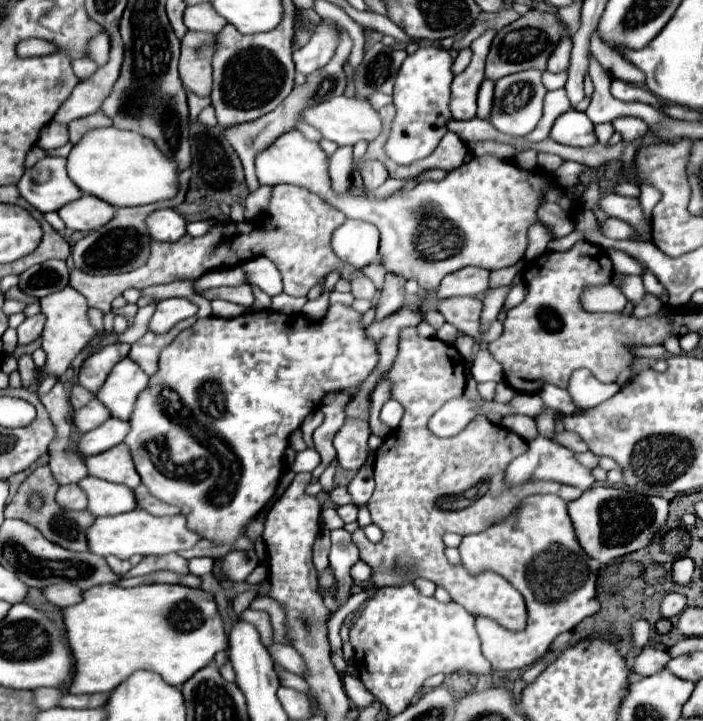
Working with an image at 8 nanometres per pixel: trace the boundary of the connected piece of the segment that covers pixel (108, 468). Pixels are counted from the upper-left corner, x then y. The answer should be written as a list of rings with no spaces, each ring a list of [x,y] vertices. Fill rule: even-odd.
[[[120,443],[104,453],[88,457],[88,473],[112,483],[122,483],[126,487],[138,487],[140,475],[136,475],[136,467],[132,463],[132,455],[126,443]]]

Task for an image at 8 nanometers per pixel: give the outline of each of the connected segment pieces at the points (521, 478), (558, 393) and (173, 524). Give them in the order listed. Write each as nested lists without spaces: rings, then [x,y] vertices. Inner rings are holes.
[[[538,435],[536,439],[532,439],[528,443],[528,451],[524,455],[516,457],[508,465],[506,475],[504,475],[504,483],[506,483],[506,487],[514,487],[514,485],[520,485],[520,483],[526,483],[526,481],[544,481],[544,479],[564,483],[564,485],[572,485],[572,487],[578,487],[582,491],[586,491],[594,485],[594,477],[592,477],[590,469],[580,465],[574,459],[572,451],[568,451],[566,447],[562,447],[558,443],[552,443],[552,441],[544,439],[542,435]]]
[[[546,383],[546,385],[540,389],[540,393],[538,393],[538,395],[542,397],[542,401],[544,401],[544,405],[546,405],[546,407],[552,407],[552,409],[560,411],[562,415],[568,415],[568,413],[578,411],[578,409],[576,409],[576,405],[572,403],[572,399],[570,399],[568,391],[566,391],[566,389],[562,389],[562,387],[556,387],[556,385]]]
[[[136,509],[130,513],[120,513],[114,517],[100,517],[94,521],[94,525],[88,529],[88,547],[92,553],[100,557],[116,555],[120,559],[130,559],[132,555],[166,555],[166,553],[178,553],[184,549],[192,549],[202,537],[192,533],[186,527],[184,515],[170,515],[170,517],[156,517],[150,515],[144,509]]]

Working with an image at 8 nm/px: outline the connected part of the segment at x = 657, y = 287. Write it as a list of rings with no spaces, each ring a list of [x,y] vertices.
[[[646,271],[644,273],[644,287],[646,287],[646,291],[648,293],[652,293],[652,295],[658,295],[658,297],[662,297],[662,293],[664,293],[664,287],[654,279],[654,275],[650,273],[650,271]]]

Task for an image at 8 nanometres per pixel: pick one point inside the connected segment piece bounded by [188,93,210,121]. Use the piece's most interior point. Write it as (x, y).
(196, 104)

